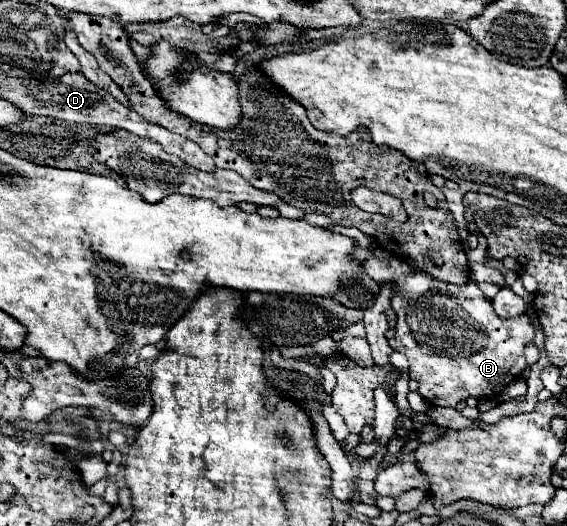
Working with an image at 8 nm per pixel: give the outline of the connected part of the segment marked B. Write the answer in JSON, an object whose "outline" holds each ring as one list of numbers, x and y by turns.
{"outline":[[370,255,362,265,378,285,388,285,394,281,392,309,398,317,398,323,396,323,396,337,390,339,390,347,408,357,410,379,420,383,418,393,430,405,456,407,456,403,468,397,474,397,474,399,498,397,504,385,520,377,520,373,526,369,524,349,534,343,534,327,528,315,520,315,512,319,498,317,490,301,482,295,482,291,476,287,474,281,468,281,466,285,436,281,422,271,414,271,406,261,400,261,400,259,382,261,374,255]]}

